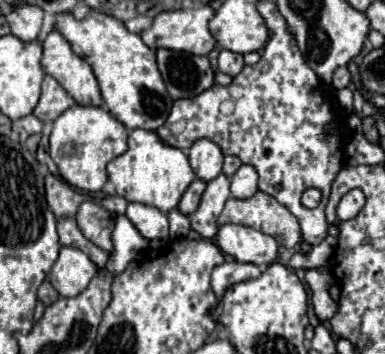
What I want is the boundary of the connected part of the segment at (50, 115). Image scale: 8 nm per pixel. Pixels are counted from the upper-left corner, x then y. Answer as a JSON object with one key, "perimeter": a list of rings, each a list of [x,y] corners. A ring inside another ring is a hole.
{"perimeter":[[[46,75],[42,81],[42,95],[34,109],[34,115],[44,123],[54,121],[72,105],[74,105],[74,99],[58,85],[58,81],[54,77]]]}

